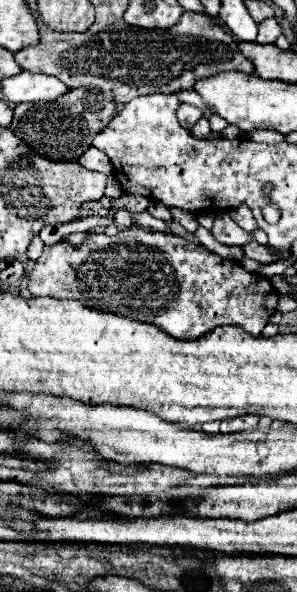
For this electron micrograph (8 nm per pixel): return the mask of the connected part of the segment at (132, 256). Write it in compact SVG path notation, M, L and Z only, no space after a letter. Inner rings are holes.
M142 227L122 229L114 237L104 233L88 233L80 245L58 241L44 247L42 257L36 261L36 267L28 277L28 291L34 297L48 295L54 299L78 299L90 309L156 325L180 341L198 339L218 325L238 325L252 337L260 337L268 319L276 311L280 297L268 277L248 273L238 261L222 259L220 255L180 235L148 231Z

